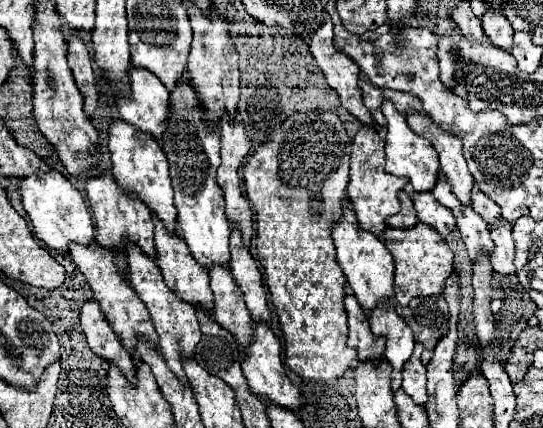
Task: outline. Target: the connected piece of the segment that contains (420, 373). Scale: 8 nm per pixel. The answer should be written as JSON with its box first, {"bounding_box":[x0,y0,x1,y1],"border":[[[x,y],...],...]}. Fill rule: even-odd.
{"bounding_box":[401,344,427,404],"border":[[[415,344],[415,350],[411,354],[411,358],[405,362],[403,368],[403,384],[401,388],[405,390],[405,394],[409,394],[417,404],[425,404],[427,402],[427,392],[425,392],[425,366],[421,364],[421,344]]]}

